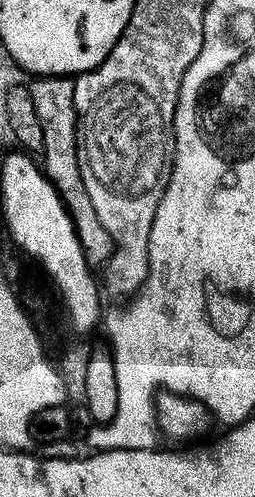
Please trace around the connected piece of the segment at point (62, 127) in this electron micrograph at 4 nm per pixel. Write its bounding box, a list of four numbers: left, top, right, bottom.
[28,75,115,269]

